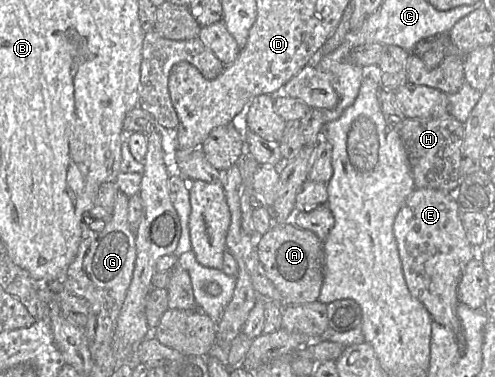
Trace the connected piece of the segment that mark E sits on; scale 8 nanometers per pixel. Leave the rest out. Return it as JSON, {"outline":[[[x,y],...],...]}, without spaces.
{"outline":[[[415,188],[394,220],[393,233],[411,295],[426,307],[434,322],[454,334],[460,352],[465,352],[466,340],[457,313],[458,288],[465,267],[477,256],[477,250],[467,239],[461,214],[454,194]]]}

